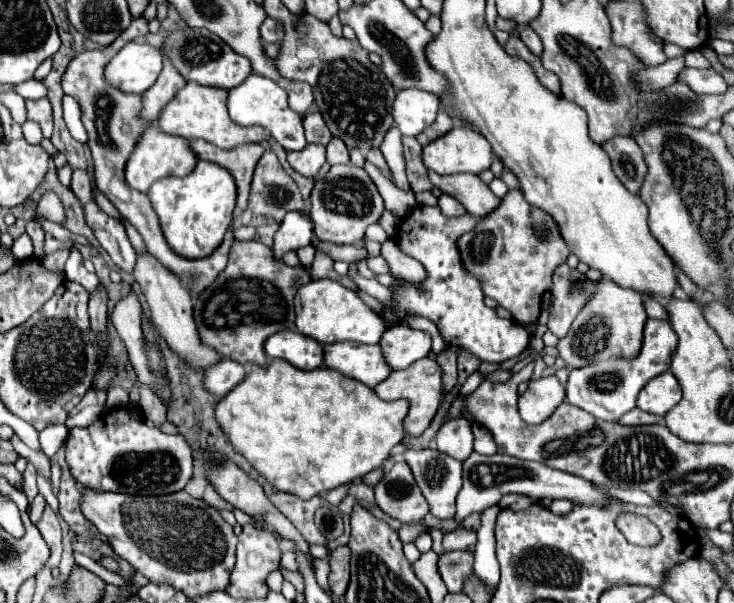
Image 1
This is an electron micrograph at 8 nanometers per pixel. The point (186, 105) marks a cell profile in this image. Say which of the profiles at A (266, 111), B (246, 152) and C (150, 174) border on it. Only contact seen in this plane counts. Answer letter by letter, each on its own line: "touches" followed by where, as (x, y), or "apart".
A: touches (239, 123)
B: touches (223, 147)
C: touches (171, 133)

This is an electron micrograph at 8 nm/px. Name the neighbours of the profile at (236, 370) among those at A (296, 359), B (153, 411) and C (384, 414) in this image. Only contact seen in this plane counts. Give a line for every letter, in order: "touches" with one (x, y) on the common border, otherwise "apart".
A: apart
B: apart
C: touches (236, 384)

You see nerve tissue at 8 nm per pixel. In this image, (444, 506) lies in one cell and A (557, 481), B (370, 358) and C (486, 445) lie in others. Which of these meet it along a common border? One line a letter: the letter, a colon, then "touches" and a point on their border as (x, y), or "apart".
A: touches (458, 490)
B: apart
C: apart

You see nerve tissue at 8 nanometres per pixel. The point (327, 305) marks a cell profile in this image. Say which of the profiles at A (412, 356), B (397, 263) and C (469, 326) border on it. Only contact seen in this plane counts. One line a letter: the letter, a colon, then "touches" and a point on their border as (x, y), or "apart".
A: touches (383, 333)
B: apart
C: touches (384, 320)

